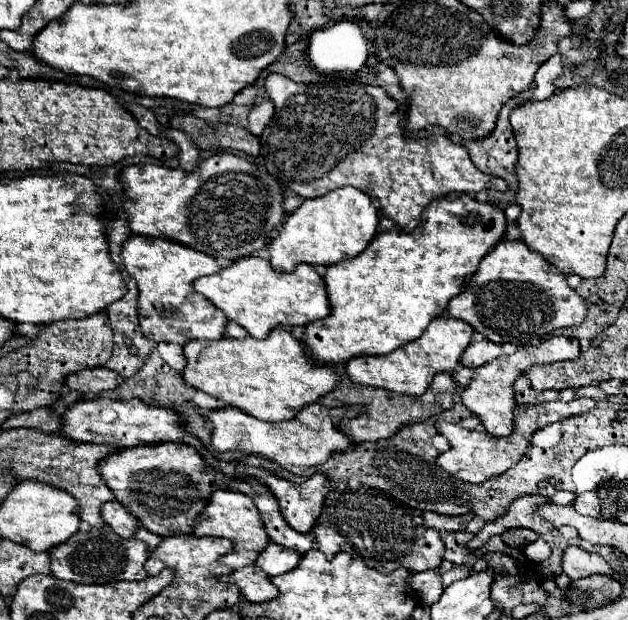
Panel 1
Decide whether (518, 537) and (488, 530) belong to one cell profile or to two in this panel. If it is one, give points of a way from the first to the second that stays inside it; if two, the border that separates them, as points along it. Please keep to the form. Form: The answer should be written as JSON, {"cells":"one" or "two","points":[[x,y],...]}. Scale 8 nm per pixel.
{"cells":"two","points":[[500,535],[504,534],[505,530],[510,530],[513,528],[526,528],[535,531],[539,535]]}

